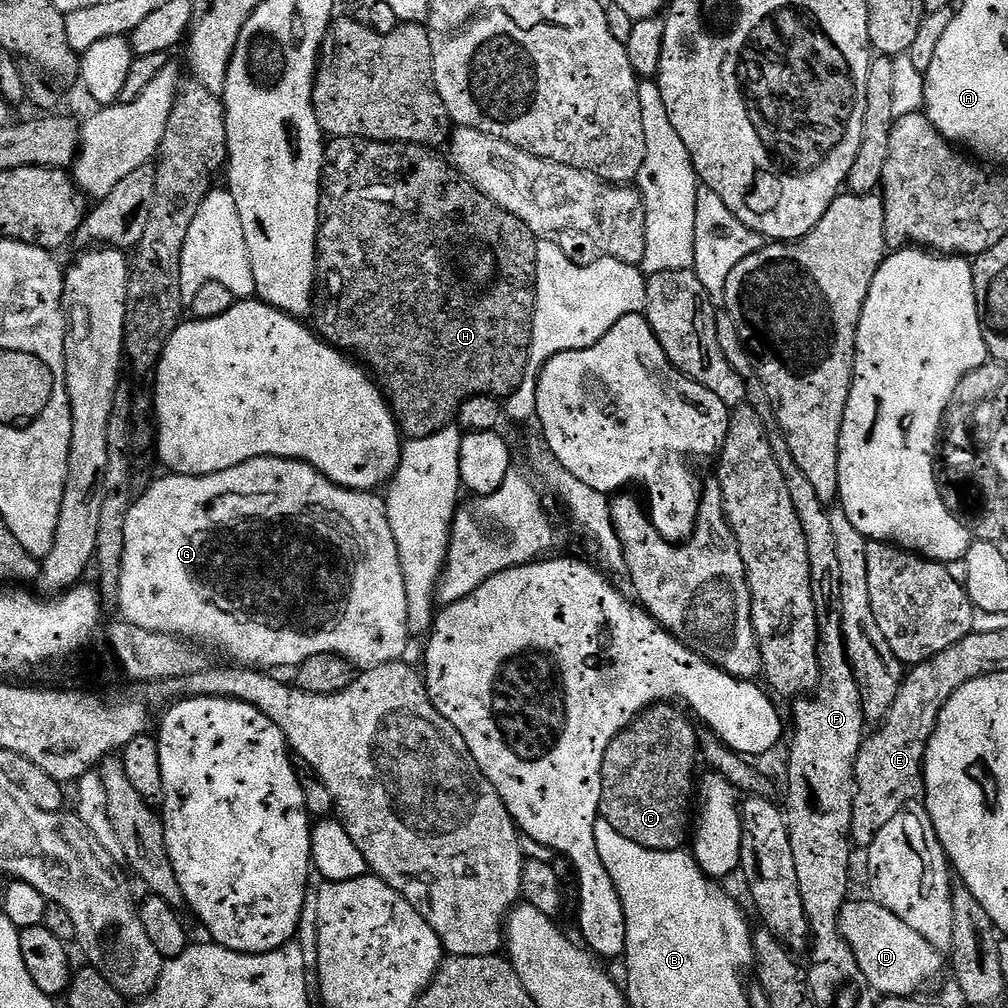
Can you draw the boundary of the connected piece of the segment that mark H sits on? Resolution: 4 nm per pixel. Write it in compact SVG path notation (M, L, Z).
M335 138L327 141L324 150L324 170L320 178L320 228L316 232L316 279L318 281L318 306L324 309L324 316L314 316L314 320L324 320L324 325L318 328L318 332L328 332L325 341L333 348L339 348L341 352L356 360L368 360L380 377L375 381L380 385L384 398L392 407L396 416L396 423L400 425L401 433L408 440L417 440L438 434L443 428L449 427L455 421L462 402L466 402L475 396L494 396L507 398L514 390L520 388L524 381L524 375L528 369L528 349L532 345L532 319L536 309L536 245L538 237L514 214L502 210L494 202L490 202L479 192L464 176L461 176L447 159L439 160L435 151L429 150L419 144L402 144L399 142L381 142L378 140L338 140Z

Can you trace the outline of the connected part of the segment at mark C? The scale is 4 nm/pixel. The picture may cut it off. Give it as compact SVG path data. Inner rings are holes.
M661 702L647 708L645 712L641 712L627 728L621 730L619 734L612 739L610 746L606 746L606 754L602 758L602 766L600 767L602 798L600 799L599 819L610 822L610 826L614 826L614 830L618 834L622 834L622 838L630 838L630 842L634 842L638 846L649 848L650 850L658 850L659 852L679 852L689 843L690 820L688 824L688 807L692 804L692 796L694 800L694 780L692 784L692 775L696 772L696 760L698 764L698 731L696 732L695 726L697 727L679 707L673 706L668 702Z

